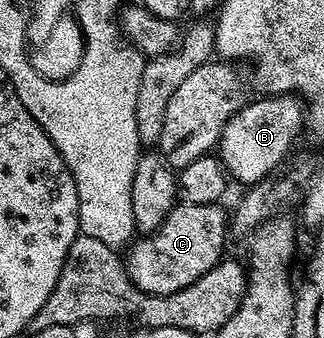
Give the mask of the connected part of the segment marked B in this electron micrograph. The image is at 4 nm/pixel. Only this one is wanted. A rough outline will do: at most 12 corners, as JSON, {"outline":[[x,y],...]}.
{"outline":[[249,100],[226,123],[218,156],[252,187],[284,161],[306,105]]}

